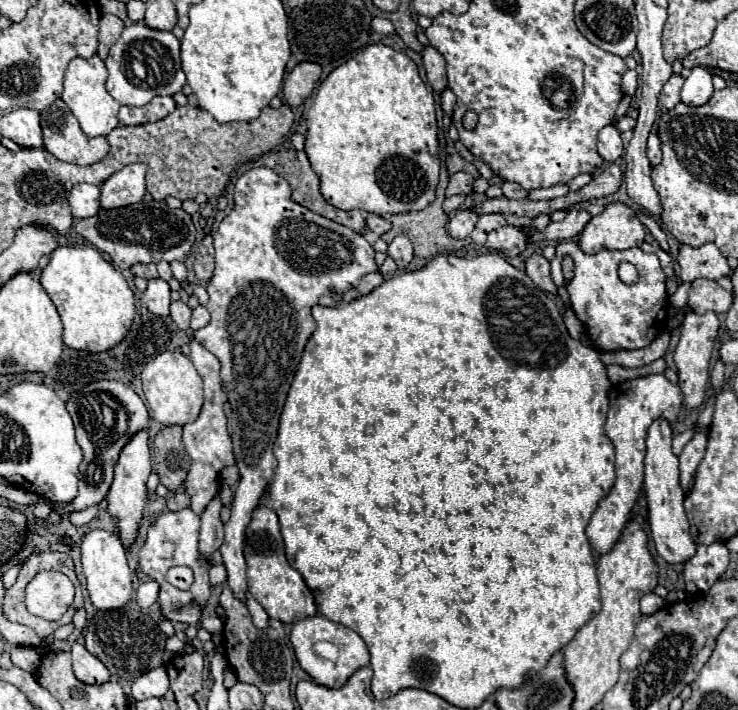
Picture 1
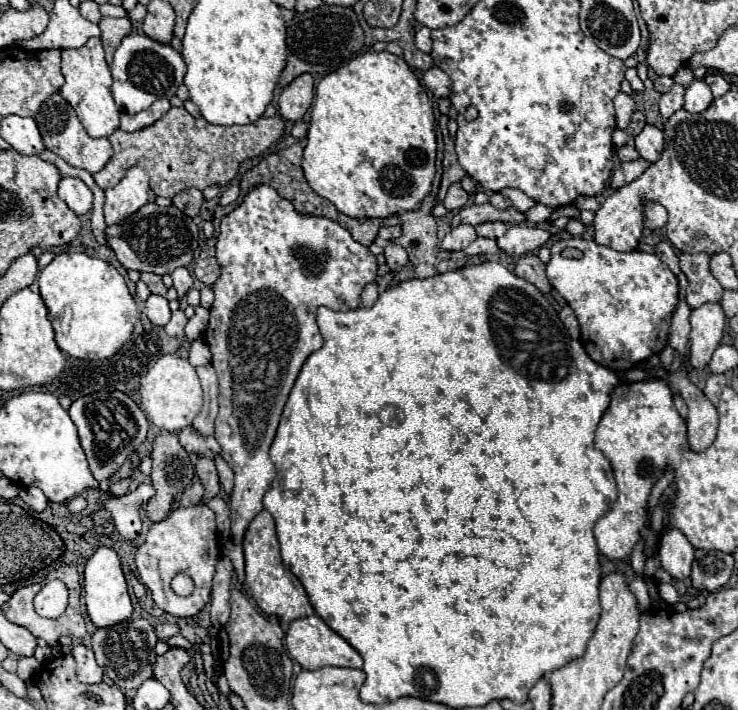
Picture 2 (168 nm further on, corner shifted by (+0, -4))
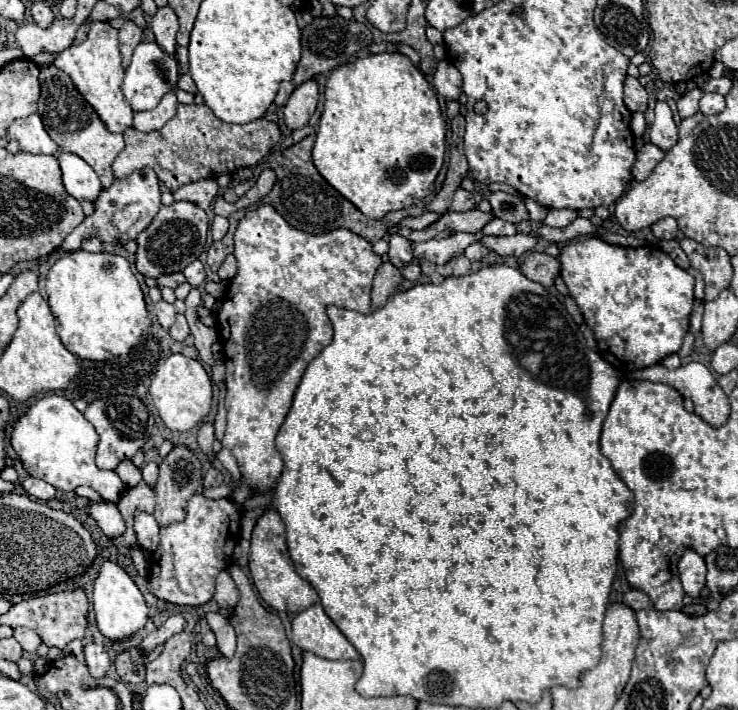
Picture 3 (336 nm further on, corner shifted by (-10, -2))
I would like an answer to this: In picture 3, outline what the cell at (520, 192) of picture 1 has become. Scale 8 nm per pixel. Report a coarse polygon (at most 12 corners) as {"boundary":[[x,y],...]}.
{"boundary":[[506,192],[490,194],[492,210],[512,224],[528,220],[520,198]]}

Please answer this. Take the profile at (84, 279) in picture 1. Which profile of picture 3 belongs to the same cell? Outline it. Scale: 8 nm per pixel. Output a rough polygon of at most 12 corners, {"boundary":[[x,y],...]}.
{"boundary":[[68,252],[46,292],[62,344],[126,356],[150,326],[126,258]]}

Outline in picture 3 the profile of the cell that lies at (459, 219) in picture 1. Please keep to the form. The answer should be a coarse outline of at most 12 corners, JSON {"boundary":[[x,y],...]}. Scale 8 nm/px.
{"boundary":[[454,232],[446,238],[412,244],[414,256],[446,264],[482,232]]}

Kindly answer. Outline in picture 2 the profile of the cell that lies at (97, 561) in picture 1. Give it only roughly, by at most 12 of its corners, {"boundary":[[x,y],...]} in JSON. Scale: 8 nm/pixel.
{"boundary":[[100,546],[82,588],[96,628],[132,616],[120,558]]}

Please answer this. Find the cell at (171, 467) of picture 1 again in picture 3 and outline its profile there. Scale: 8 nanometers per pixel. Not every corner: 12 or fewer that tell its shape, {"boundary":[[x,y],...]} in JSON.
{"boundary":[[184,444],[160,464],[156,522],[184,520],[202,464]]}

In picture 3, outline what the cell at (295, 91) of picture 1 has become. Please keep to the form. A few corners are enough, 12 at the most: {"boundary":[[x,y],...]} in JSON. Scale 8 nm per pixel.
{"boundary":[[314,78],[300,84],[284,106],[290,130],[306,126],[318,106]]}

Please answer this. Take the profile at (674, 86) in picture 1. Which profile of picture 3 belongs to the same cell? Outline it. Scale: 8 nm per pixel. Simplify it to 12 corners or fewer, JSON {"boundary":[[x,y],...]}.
{"boundary":[[702,90],[686,92],[678,100],[680,118],[698,112]]}

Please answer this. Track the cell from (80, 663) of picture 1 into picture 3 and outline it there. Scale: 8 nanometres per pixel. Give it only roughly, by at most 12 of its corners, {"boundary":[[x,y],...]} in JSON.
{"boundary":[[96,642],[84,646],[86,666],[94,678],[104,678],[112,660]]}

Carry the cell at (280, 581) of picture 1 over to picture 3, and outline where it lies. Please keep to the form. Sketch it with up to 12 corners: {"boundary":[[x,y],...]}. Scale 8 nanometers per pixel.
{"boundary":[[284,522],[254,526],[250,574],[263,602],[300,614],[318,602],[296,574]]}

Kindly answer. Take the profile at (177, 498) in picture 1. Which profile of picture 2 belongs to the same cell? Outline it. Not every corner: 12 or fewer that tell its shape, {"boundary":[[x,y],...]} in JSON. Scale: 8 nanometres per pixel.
{"boundary":[[194,482],[180,498],[180,506],[198,504],[202,482]]}

